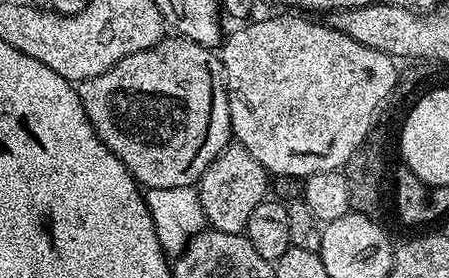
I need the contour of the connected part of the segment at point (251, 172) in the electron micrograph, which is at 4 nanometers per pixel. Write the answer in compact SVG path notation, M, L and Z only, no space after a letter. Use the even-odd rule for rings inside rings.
M232 143L209 163L202 177L197 182L201 207L204 209L206 224L217 231L226 233L243 233L249 223L249 215L257 203L268 200L267 180L269 174L244 145Z

